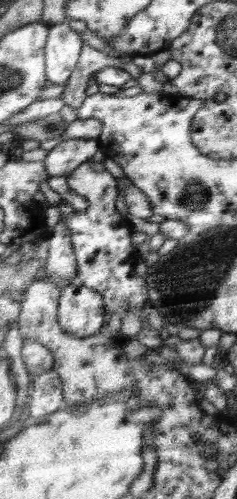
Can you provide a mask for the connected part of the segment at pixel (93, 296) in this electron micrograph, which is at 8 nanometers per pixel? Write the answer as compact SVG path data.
M81 283L66 287L63 292L59 316L66 332L94 338L106 331L109 316L102 292Z

